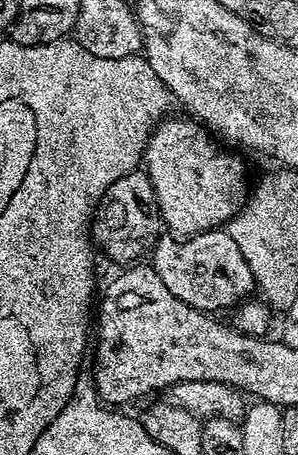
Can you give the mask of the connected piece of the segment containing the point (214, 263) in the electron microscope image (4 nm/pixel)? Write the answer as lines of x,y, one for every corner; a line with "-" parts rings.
222,228
181,238
164,234
150,254
150,264
172,296
205,314
229,311
255,289
254,276
236,241

